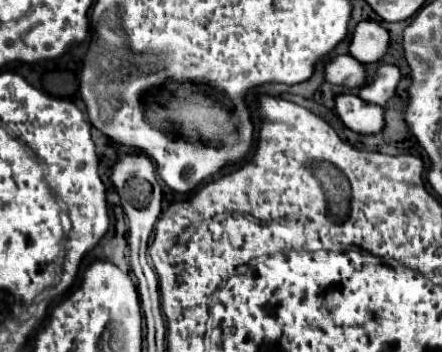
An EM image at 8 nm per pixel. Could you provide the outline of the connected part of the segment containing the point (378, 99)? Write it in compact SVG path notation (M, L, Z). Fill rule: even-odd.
M381 65L375 71L375 75L363 87L359 87L357 95L367 103L375 103L383 107L393 97L399 79L401 79L401 73L395 65Z

